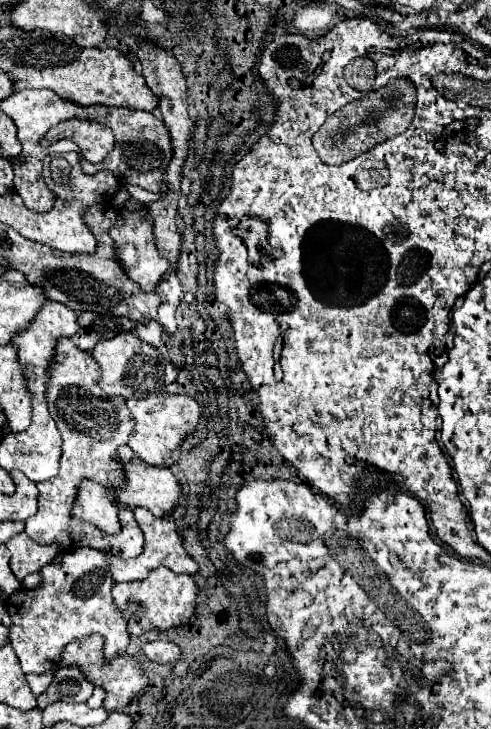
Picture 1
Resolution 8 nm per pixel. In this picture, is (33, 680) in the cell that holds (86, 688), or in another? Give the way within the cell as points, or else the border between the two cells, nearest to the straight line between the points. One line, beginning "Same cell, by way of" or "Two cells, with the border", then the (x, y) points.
Two cells, with the border (37, 696), (44, 694), (46, 692), (46, 689), (49, 686), (51, 686), (53, 674), (55, 674), (55, 669)

